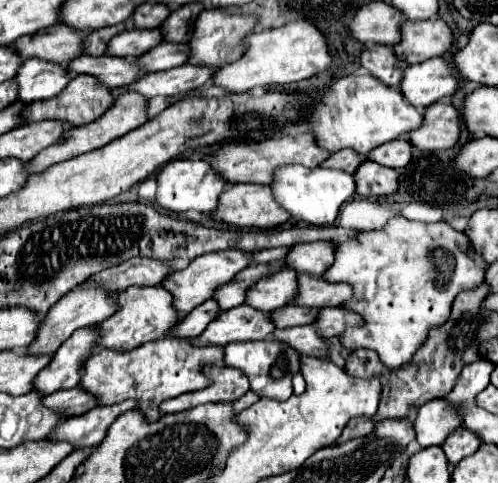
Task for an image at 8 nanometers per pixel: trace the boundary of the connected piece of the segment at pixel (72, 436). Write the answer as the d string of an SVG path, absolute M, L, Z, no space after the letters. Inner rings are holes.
M126 399L116 405L94 407L84 415L68 417L56 427L50 441L70 441L76 449L98 445L106 437L106 431L112 425L112 421L116 421L120 413L126 413L136 407L138 407L138 401Z

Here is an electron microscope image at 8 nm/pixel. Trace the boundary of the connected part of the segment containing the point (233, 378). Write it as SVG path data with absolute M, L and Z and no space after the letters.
M208 367L206 371L208 371L208 377L212 377L212 381L214 381L210 387L168 399L168 401L164 401L164 405L160 405L160 411L162 413L178 413L178 411L188 411L202 403L236 401L244 393L250 391L248 377L244 373L240 373L240 369Z

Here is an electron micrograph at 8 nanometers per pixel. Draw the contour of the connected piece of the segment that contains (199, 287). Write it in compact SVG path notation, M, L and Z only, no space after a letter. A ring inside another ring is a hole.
M224 249L224 251L216 251L216 253L206 253L206 255L196 257L186 269L174 271L162 283L162 287L166 287L174 295L176 311L182 313L182 315L188 315L194 307L198 307L204 301L212 299L212 293L220 285L226 285L228 281L232 281L232 277L236 277L248 265L252 265L252 257L250 257L250 253L244 253L242 249Z

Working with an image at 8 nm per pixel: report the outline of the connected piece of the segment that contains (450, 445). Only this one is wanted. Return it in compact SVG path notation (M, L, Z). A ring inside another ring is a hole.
M458 427L458 429L444 441L442 449L444 449L450 465L454 467L458 461L462 461L464 457L472 455L480 445L482 445L482 443L480 443L480 437L476 437L476 433Z

